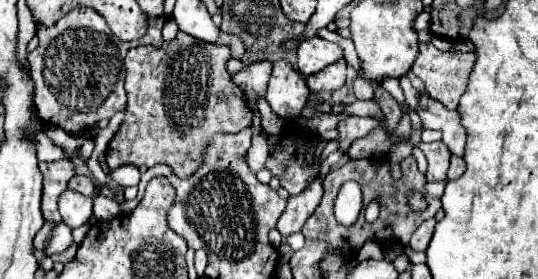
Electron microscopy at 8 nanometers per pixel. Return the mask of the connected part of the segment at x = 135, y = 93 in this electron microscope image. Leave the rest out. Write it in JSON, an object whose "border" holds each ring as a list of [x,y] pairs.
{"border":[[[179,32],[175,40],[163,42],[161,48],[137,46],[131,48],[125,56],[125,90],[127,90],[127,108],[125,122],[113,136],[107,146],[107,166],[119,168],[123,164],[131,166],[155,166],[167,164],[173,174],[179,178],[189,178],[201,166],[201,152],[213,134],[237,134],[245,126],[251,126],[251,110],[241,98],[241,90],[233,86],[229,72],[225,70],[231,52],[227,46],[207,44],[191,38],[189,34]]]}

